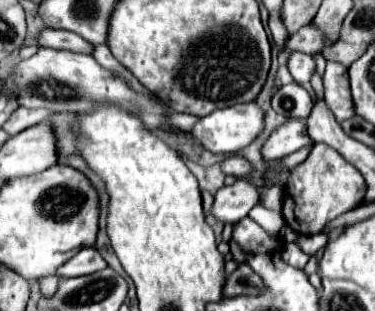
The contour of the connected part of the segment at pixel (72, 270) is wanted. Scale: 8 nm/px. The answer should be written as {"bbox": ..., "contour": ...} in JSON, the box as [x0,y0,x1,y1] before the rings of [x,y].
{"bbox":[56,247,106,277],"contour":[[[82,247],[70,261],[60,265],[56,269],[58,277],[80,277],[80,275],[90,275],[96,271],[106,269],[106,261],[94,247]]]}

